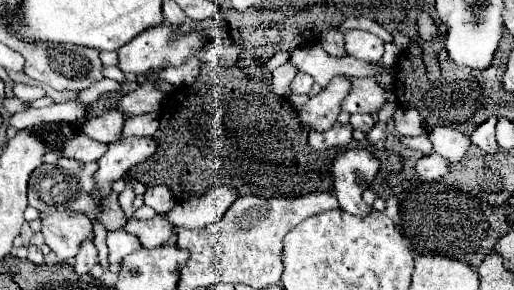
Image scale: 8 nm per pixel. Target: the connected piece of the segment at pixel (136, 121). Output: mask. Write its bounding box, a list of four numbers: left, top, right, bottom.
[124,111,160,137]

